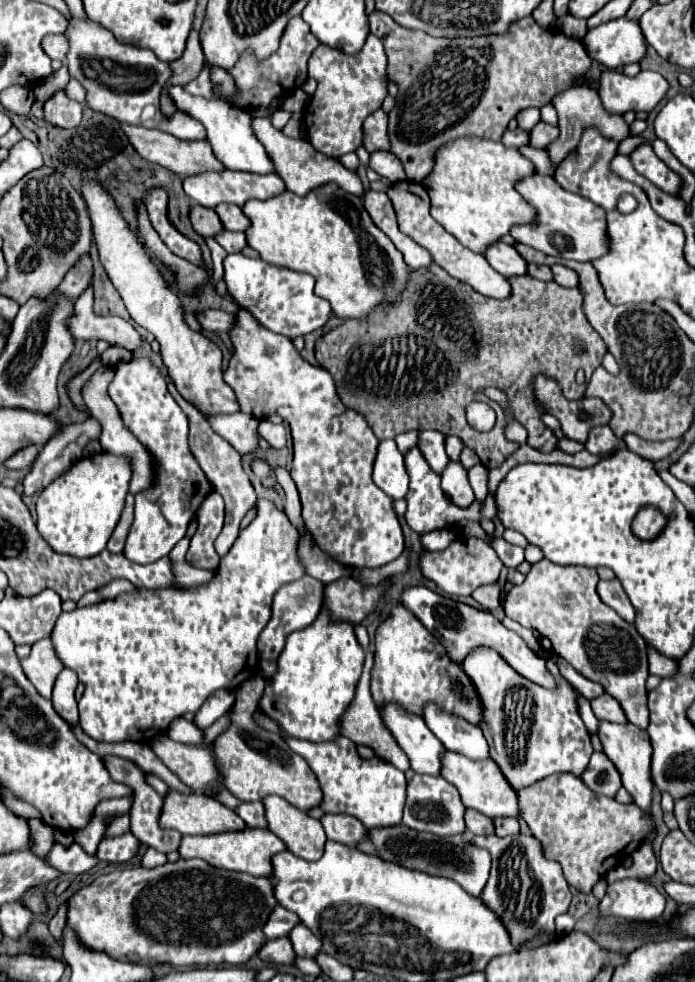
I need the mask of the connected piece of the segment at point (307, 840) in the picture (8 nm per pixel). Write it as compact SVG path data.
M267 796L263 800L265 804L265 812L269 816L269 830L273 830L285 844L287 844L287 850L293 852L295 856L303 858L303 860L319 860L325 852L325 832L323 832L323 826L319 820L311 818L307 812L295 808L293 804L289 804L285 798L281 796Z

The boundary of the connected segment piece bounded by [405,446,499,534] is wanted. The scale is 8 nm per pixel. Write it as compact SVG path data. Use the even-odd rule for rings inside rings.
M417 446L411 448L405 454L405 468L407 468L407 474L411 478L405 520L407 520L407 524L415 532L427 534L427 532L433 532L433 530L439 530L439 528L455 528L463 520L481 522L481 520L495 520L499 516L499 508L497 508L497 502L495 502L495 494L487 494L485 500L475 500L467 508L461 508L455 502L451 502L449 496L441 490L441 478L439 478L439 474L431 470L431 466L427 464L427 460L423 458L423 454L421 454L421 450Z

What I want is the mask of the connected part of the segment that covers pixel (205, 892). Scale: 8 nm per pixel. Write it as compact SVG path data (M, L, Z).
M181 858L177 862L167 862L167 864L157 866L153 870L147 870L147 868L139 866L139 868L133 868L133 870L111 872L111 874L95 878L87 886L81 886L77 892L73 892L69 896L67 902L69 902L69 906L67 906L67 922L81 936L81 940L85 940L85 944L89 944L89 948L103 950L109 956L115 956L115 960L125 960L125 962L133 962L133 964L147 964L147 966L151 966L151 962L153 964L167 962L167 964L173 964L173 966L207 966L207 964L241 966L241 964L249 962L261 950L261 946L267 942L267 938L263 934L263 926L269 920L269 916L275 910L275 906L279 904L277 898L275 898L273 882L269 878L257 878L257 876L249 876L249 874L241 874L241 872L213 868L211 864L207 864L205 860L199 860L199 858L191 858L191 860L183 860Z

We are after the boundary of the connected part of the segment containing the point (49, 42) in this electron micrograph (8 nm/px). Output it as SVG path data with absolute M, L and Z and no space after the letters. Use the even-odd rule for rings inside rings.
M47 36L43 42L45 54L51 56L51 60L65 60L69 52L69 38L67 36Z

